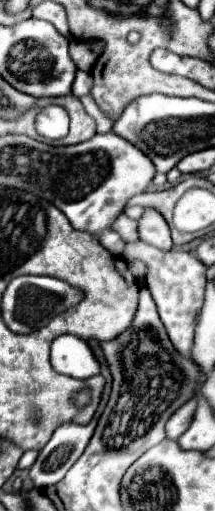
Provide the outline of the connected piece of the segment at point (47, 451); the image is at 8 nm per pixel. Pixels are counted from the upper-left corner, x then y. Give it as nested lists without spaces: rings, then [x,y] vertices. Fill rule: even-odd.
[[[93,418],[85,426],[73,422],[63,422],[61,426],[57,426],[51,440],[39,452],[39,458],[29,470],[29,478],[33,480],[35,488],[41,490],[63,480],[67,470],[77,462],[77,458],[87,448],[95,432],[95,426],[97,418]]]

